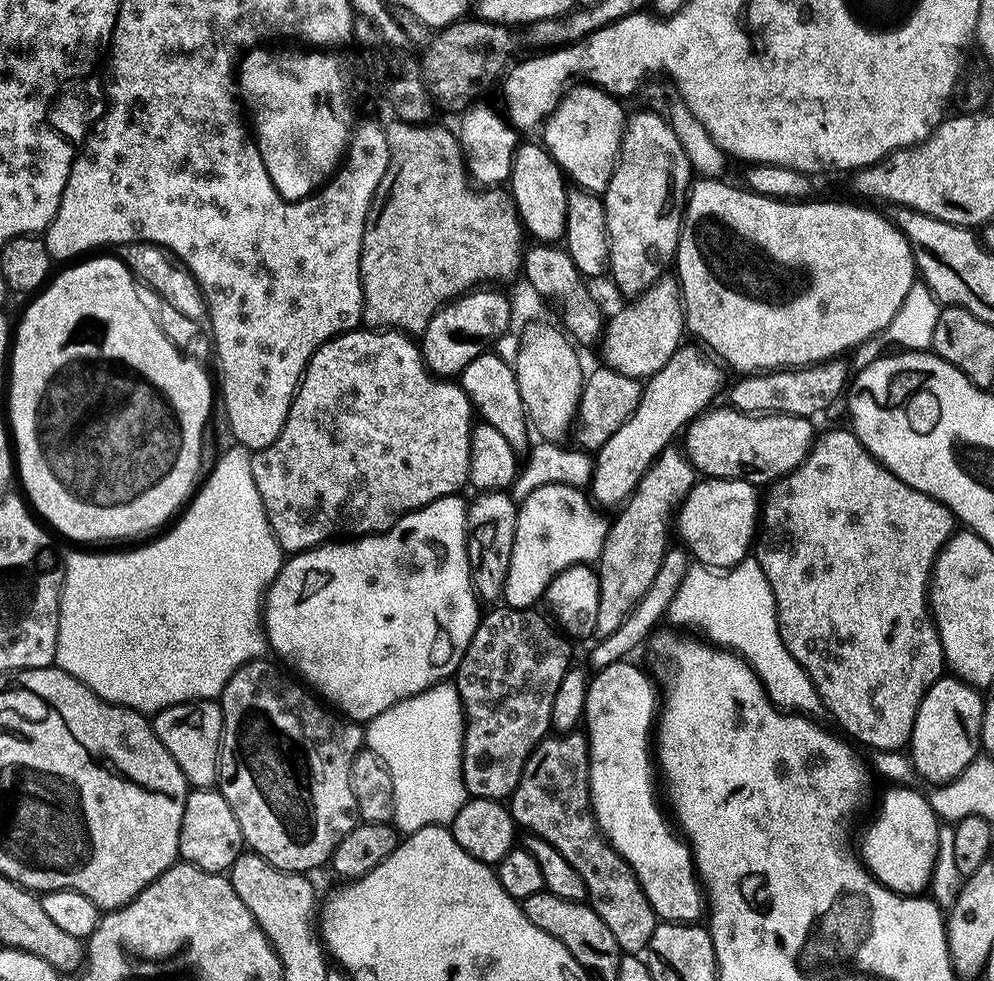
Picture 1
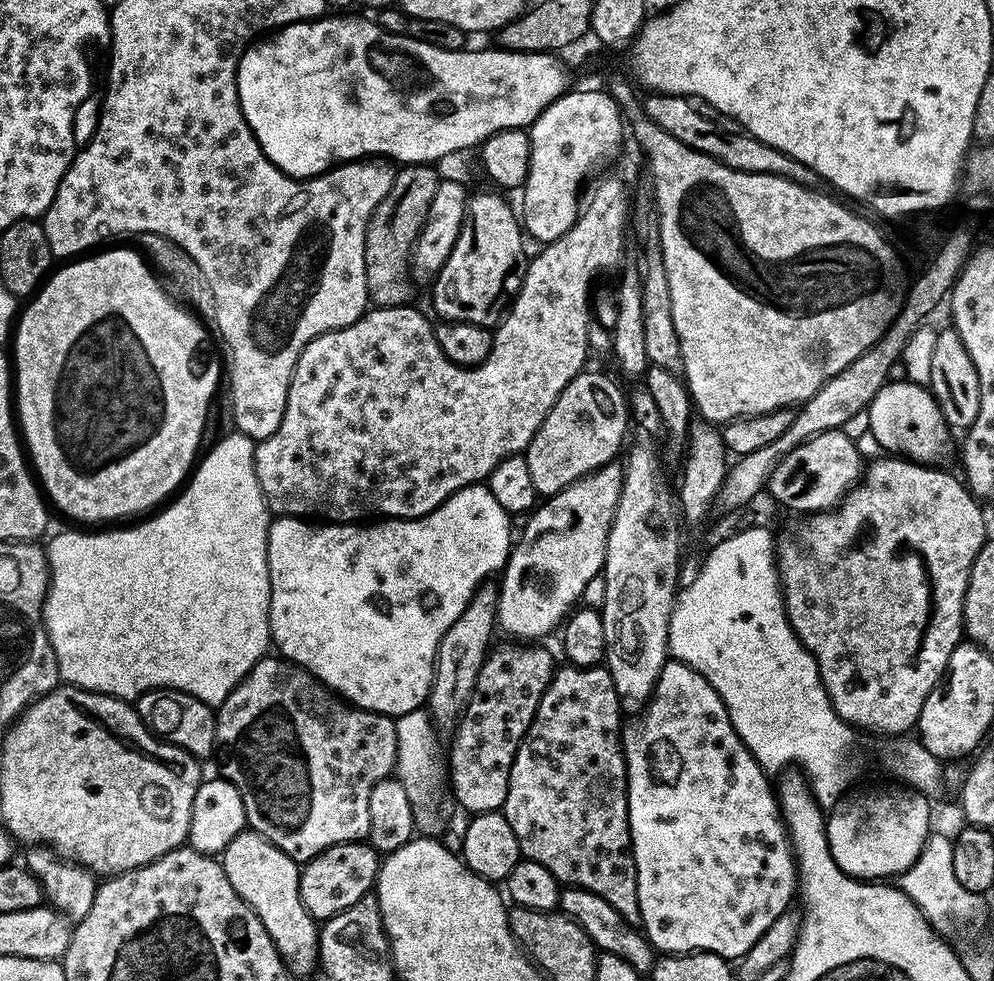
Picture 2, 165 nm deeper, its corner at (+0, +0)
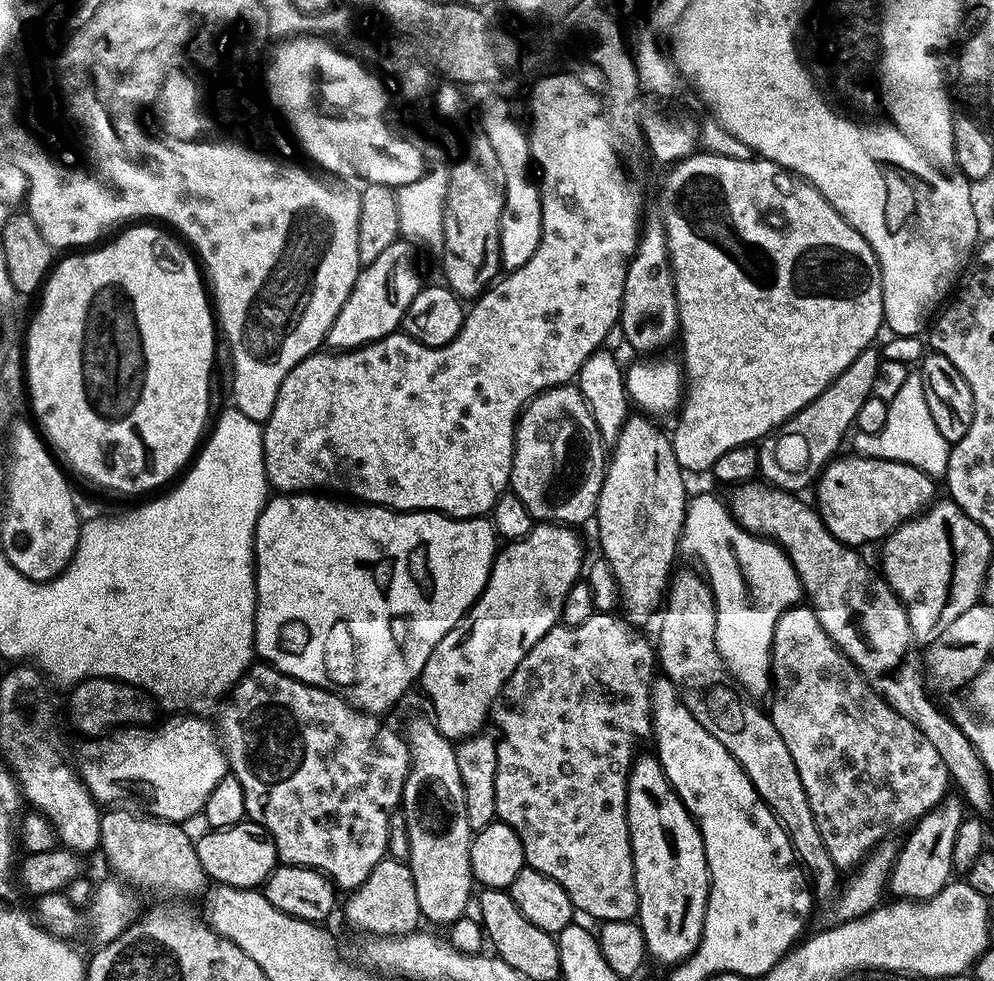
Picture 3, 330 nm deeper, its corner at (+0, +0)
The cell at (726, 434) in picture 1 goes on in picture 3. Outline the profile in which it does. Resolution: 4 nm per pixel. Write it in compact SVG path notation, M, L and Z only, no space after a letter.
M859 454L841 455L825 468L815 485L815 507L830 534L852 549L888 539L915 516L927 512L937 503L937 481L909 464L873 460Z

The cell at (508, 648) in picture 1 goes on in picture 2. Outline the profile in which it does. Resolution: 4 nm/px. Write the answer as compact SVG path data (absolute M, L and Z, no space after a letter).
M508 642L505 648L497 647L495 651L489 655L482 666L482 674L478 674L478 682L476 683L476 692L472 695L472 700L468 703L468 709L464 711L460 717L452 740L452 792L456 795L456 800L465 808L466 811L472 812L473 817L485 816L488 812L500 812L506 806L506 794L510 794L510 774L514 770L514 758L518 754L518 750L522 746L522 742L526 738L526 734L530 730L530 726L534 722L534 718L538 714L538 706L546 690L550 686L550 682L555 678L558 671L558 663L547 652L546 649L540 648L544 646L533 646L528 642Z

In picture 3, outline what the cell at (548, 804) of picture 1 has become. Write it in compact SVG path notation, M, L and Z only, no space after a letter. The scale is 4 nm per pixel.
M597 614L584 622L582 626L558 626L550 630L550 634L536 647L532 655L524 662L522 671L513 679L507 693L508 709L504 712L504 721L500 728L504 736L498 746L498 774L496 778L496 815L499 823L510 826L514 834L522 842L525 865L538 874L546 874L546 878L554 878L566 894L570 894L570 902L574 902L577 913L589 916L592 920L605 924L635 921L640 915L638 906L638 890L636 889L636 871L634 870L634 854L632 839L628 825L628 776L632 773L634 751L632 743L639 736L652 736L654 732L654 685L658 674L658 652L641 631L633 628L627 619L616 614Z

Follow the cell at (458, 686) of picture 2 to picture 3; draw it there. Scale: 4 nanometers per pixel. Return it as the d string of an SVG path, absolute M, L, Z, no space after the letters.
M420 716L412 724L412 729L407 729L406 739L408 742L408 750L412 753L412 765L408 771L406 784L404 786L404 802L402 805L402 813L404 812L404 828L406 837L409 840L409 856L406 863L412 867L414 874L414 886L418 890L418 902L420 903L420 915L425 921L430 920L434 924L448 924L448 926L455 925L457 920L463 919L467 912L468 903L473 903L474 892L472 896L472 888L474 889L474 877L472 874L472 842L474 833L470 826L470 818L466 814L466 800L464 794L464 787L462 786L462 774L458 774L458 758L456 757L457 745L449 739L442 731L441 725L435 724L432 720L427 720L426 717Z

